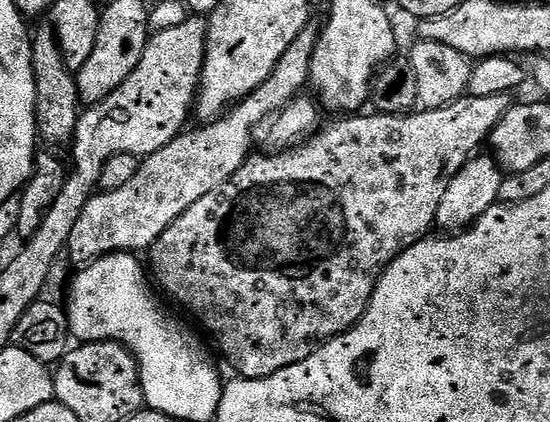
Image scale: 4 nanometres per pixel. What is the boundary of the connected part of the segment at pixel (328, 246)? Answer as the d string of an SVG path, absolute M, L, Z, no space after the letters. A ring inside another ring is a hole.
M498 94L498 95L497 95L497 96L464 96L464 97L462 97L462 98L458 98L458 100L456 100L456 101L455 101L455 102L454 102L454 103L453 103L453 104L449 104L449 105L448 105L448 106L446 106L446 107L445 107L445 108L433 108L433 109L432 109L432 110L425 110L425 109L422 109L422 108L419 108L419 109L416 109L416 110L415 110L415 111L414 111L414 112L412 112L412 113L409 113L409 114L377 114L377 113L372 113L372 114L371 114L371 115L370 115L370 117L371 117L371 118L359 118L359 117L363 117L363 116L343 116L343 117L340 117L340 118L343 118L343 119L341 119L341 120L340 120L340 122L335 122L335 123L333 123L333 124L332 124L332 126L327 126L327 127L325 127L325 128L324 128L324 130L322 130L322 128L319 128L319 129L316 129L316 130L315 130L315 131L314 131L314 133L312 133L312 134L311 134L311 135L310 135L310 137L308 137L308 138L307 138L307 139L306 139L306 141L304 141L304 142L303 142L303 143L302 143L302 144L299 144L299 145L296 145L296 146L295 146L295 147L294 147L294 148L283 148L283 149L280 149L280 150L279 150L279 151L278 151L278 152L271 152L271 153L275 153L275 154L259 154L259 155L257 155L257 154L258 154L258 153L256 153L256 154L255 154L255 155L254 155L254 156L251 156L251 157L248 157L248 160L247 160L247 162L246 162L246 164L245 164L245 165L244 165L244 166L243 166L243 167L241 167L241 169L240 169L240 170L239 170L239 171L238 171L238 172L237 172L237 173L235 173L235 175L233 175L233 177L231 177L231 178L230 178L230 179L229 179L229 180L225 180L225 184L221 184L221 188L213 188L213 192L208 192L208 194L207 194L207 195L206 195L206 196L201 196L201 200L197 200L197 204L193 204L193 208L185 208L185 212L181 212L181 216L177 216L177 220L173 220L173 224L169 224L169 228L165 228L165 232L161 232L161 236L160 236L160 237L159 237L159 238L158 238L158 239L157 239L157 241L155 241L155 243L154 243L154 244L153 244L153 245L151 245L151 249L150 249L150 251L149 251L149 257L151 257L151 266L150 266L150 262L149 262L149 270L150 270L150 273L151 273L151 274L152 274L152 275L153 275L153 278L154 278L154 281L155 281L155 278L156 278L156 280L157 280L157 281L159 281L159 282L160 282L160 284L161 284L161 285L163 285L163 290L164 290L164 292L165 292L165 293L167 293L167 294L168 294L168 296L169 296L169 297L171 297L171 298L172 298L172 300L173 300L173 301L175 301L175 302L180 302L180 304L181 304L181 305L183 305L183 306L184 306L184 308L185 308L185 309L187 309L187 310L188 310L188 312L189 312L189 313L191 313L191 314L192 314L192 316L193 316L193 317L195 317L195 318L196 318L196 320L197 320L197 321L199 321L199 322L200 322L200 324L201 324L201 325L203 325L203 326L204 326L204 328L205 328L205 329L207 329L207 330L208 330L208 332L209 332L209 333L211 333L211 338L212 338L212 340L213 340L213 341L215 341L215 346L216 346L216 348L217 348L217 349L219 349L219 350L220 350L220 352L221 352L221 353L223 353L223 358L224 358L224 360L225 360L225 361L227 361L227 362L228 362L228 364L229 364L229 365L231 365L231 366L232 366L232 368L233 368L233 369L235 369L235 371L234 371L234 373L235 373L235 374L236 374L236 375L238 375L238 377L241 377L241 378L264 378L264 377L265 377L265 376L273 376L273 372L277 372L277 371L278 371L278 370L280 370L280 369L281 369L281 368L289 368L289 364L297 364L297 363L298 363L298 362L300 362L300 361L301 361L301 360L305 360L305 359L306 359L306 358L308 358L308 357L309 357L309 356L310 356L310 354L311 354L311 353L313 353L313 351L314 351L314 350L315 350L315 349L317 349L317 347L318 347L318 346L320 346L320 344L322 344L322 343L324 343L324 342L326 342L326 341L327 341L327 339L329 339L329 338L336 338L336 337L337 337L337 335L339 335L339 334L344 334L344 333L345 333L345 332L346 332L346 331L347 331L347 329L348 329L348 328L349 328L349 327L351 327L351 326L355 326L355 325L356 325L356 324L357 324L357 320L361 320L361 316L362 316L362 315L363 315L363 313L364 313L364 312L365 312L365 308L366 308L366 307L367 307L367 301L369 301L369 300L370 300L370 299L371 299L371 297L372 297L372 296L373 296L373 292L374 292L374 291L375 291L375 289L376 289L376 288L377 288L377 284L378 284L378 283L379 283L379 277L381 277L381 275L383 275L383 271L384 271L384 269L385 269L385 267L387 267L387 265L389 265L389 263L391 263L391 261L392 261L392 260L394 260L394 259L395 259L395 257L396 257L396 256L398 256L398 255L399 255L399 254L400 254L400 253L401 253L401 252L402 252L402 251L403 251L403 250L407 250L407 249L408 249L408 248L409 248L409 247L410 247L410 246L412 246L412 245L413 245L413 244L414 244L414 243L415 243L415 241L416 241L416 240L418 240L418 239L420 239L420 238L422 238L422 237L424 237L424 235L426 235L426 234L427 234L427 233L428 233L428 231L430 231L430 230L427 230L427 229L429 229L429 228L430 228L430 229L432 229L432 227L434 227L434 226L435 226L435 213L436 213L436 212L437 212L437 204L441 204L441 196L445 196L445 188L449 188L449 180L450 180L450 179L451 179L451 177L452 177L452 176L453 176L453 175L455 175L455 174L456 174L456 172L458 172L458 170L459 170L459 169L461 169L461 168L462 168L462 167L463 167L463 165L465 165L465 164L466 164L466 163L467 163L467 161L468 161L468 160L470 160L470 159L471 159L471 157L472 157L472 156L473 156L473 155L474 155L474 154L475 154L475 153L476 153L476 151L478 151L478 150L475 150L475 149L477 149L477 148L478 148L478 146L479 146L479 145L481 145L481 144L482 144L482 142L483 142L483 145L484 145L484 143L486 143L486 142L487 142L487 141L488 141L488 138L489 138L489 135L490 135L490 132L491 132L491 130L492 130L492 129L493 129L493 127L494 127L494 126L496 126L496 125L497 125L497 124L498 124L498 123L499 123L499 122L500 122L500 121L501 121L501 119L502 119L502 118L503 118L503 117L504 117L504 116L505 116L505 112L506 112L506 111L507 111L507 109L509 109L509 108L510 108L510 106L512 106L512 105L513 105L513 102L512 102L512 99L511 99L511 98L510 98L510 97L508 97L508 95L506 95L506 94Z

